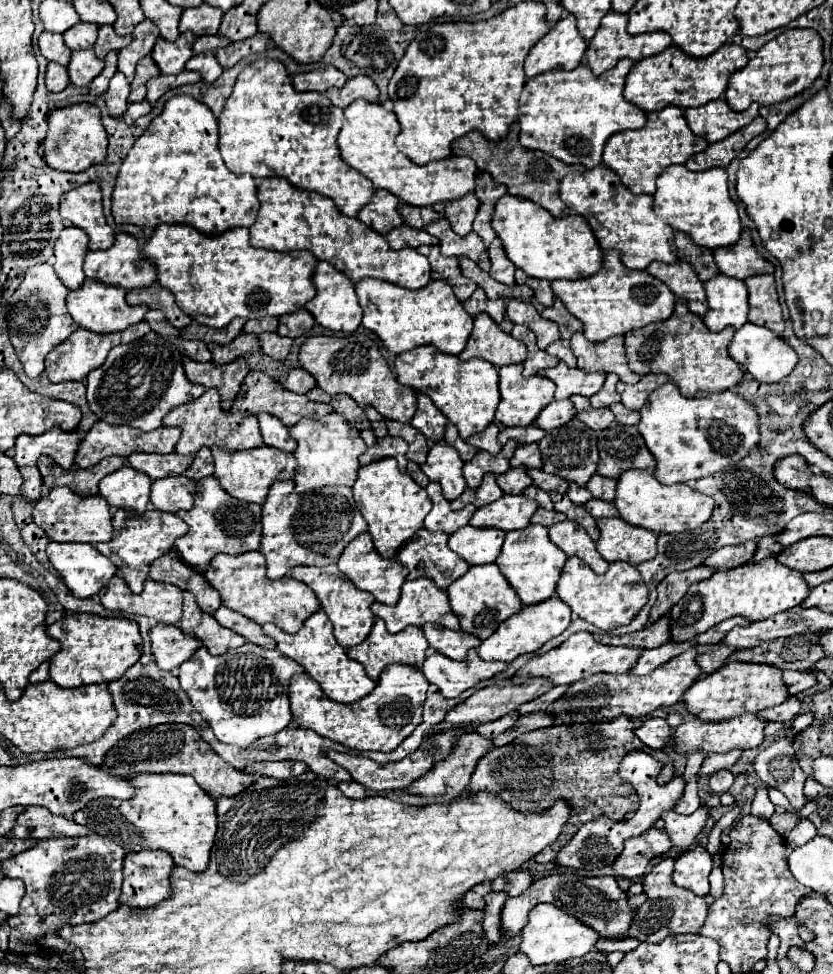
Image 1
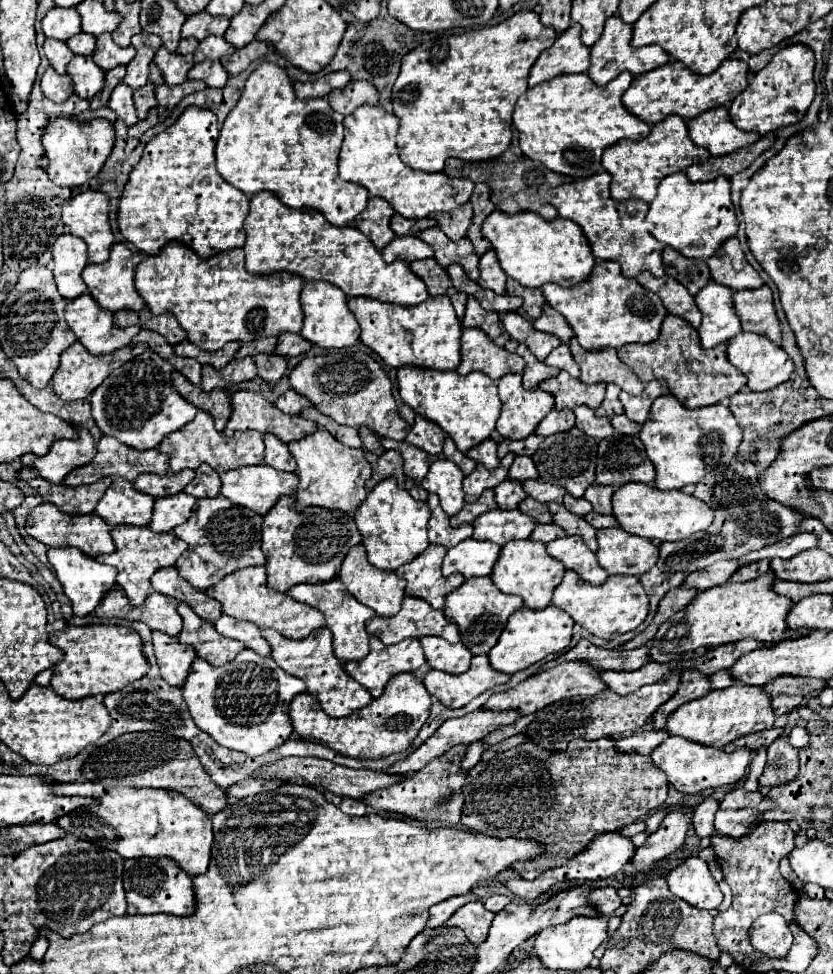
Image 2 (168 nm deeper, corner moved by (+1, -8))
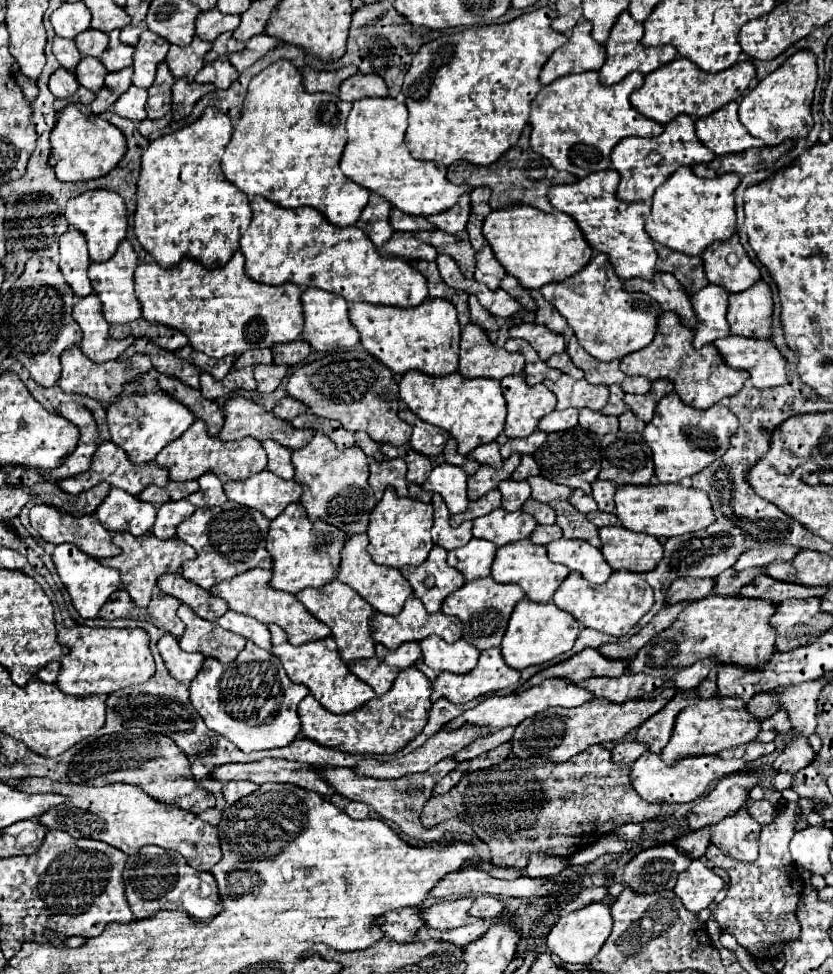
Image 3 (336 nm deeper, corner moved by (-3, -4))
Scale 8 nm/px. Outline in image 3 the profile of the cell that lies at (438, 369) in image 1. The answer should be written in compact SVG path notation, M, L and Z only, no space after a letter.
M409 371L399 383L399 395L419 419L445 429L457 441L457 451L461 455L471 453L483 443L495 441L503 431L505 399L495 379L465 379L459 373L429 377L421 371Z

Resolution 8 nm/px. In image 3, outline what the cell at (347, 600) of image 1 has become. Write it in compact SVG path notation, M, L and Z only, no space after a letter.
M333 579L331 583L327 583L321 589L303 589L295 597L305 605L305 609L313 617L317 617L325 625L329 625L331 635L339 647L341 659L345 663L357 661L357 659L369 659L371 655L375 655L375 641L371 639L371 631L369 631L369 619L373 615L373 607L349 585Z

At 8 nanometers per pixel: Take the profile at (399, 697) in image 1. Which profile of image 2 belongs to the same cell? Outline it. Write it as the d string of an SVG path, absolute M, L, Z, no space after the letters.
M399 673L389 679L385 691L381 697L373 699L367 707L355 711L349 717L329 717L319 707L319 701L315 701L309 693L299 693L291 705L289 715L293 721L293 729L303 739L313 739L345 757L355 759L381 759L389 757L393 753L403 753L419 733L419 727L429 717L431 707L431 695L427 693L425 685L413 675L413 673Z

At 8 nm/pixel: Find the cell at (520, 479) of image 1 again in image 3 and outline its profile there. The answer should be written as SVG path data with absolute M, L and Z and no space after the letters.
M513 479L499 483L499 491L503 495L501 507L505 511L519 511L521 505L525 503L525 499L531 495L531 487L527 481L513 481Z

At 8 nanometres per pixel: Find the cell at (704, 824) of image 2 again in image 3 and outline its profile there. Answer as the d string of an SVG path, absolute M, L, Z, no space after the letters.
M709 827L699 829L699 831L689 831L685 833L681 839L675 841L675 845L679 847L679 851L683 851L687 857L691 859L699 859L705 855L707 847L709 847Z

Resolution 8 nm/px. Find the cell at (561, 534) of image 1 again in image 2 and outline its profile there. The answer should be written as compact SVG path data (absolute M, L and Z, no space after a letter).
M565 535L547 543L547 553L559 559L567 569L577 571L579 577L591 585L603 585L607 581L607 571L599 565L595 553L577 535Z

